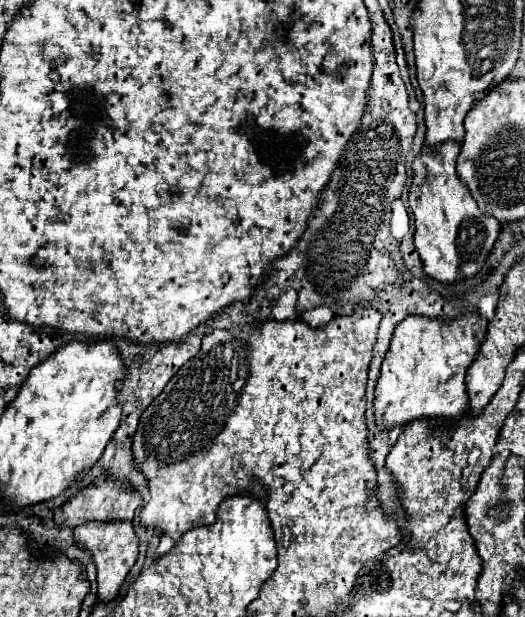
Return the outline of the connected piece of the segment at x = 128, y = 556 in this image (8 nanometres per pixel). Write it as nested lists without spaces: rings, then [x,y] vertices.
[[[87,521],[79,527],[73,529],[77,543],[91,551],[95,565],[97,565],[97,581],[99,581],[99,591],[97,597],[99,601],[113,601],[119,593],[121,583],[125,581],[129,569],[133,567],[137,559],[137,547],[139,547],[139,537],[133,531],[131,521]]]

